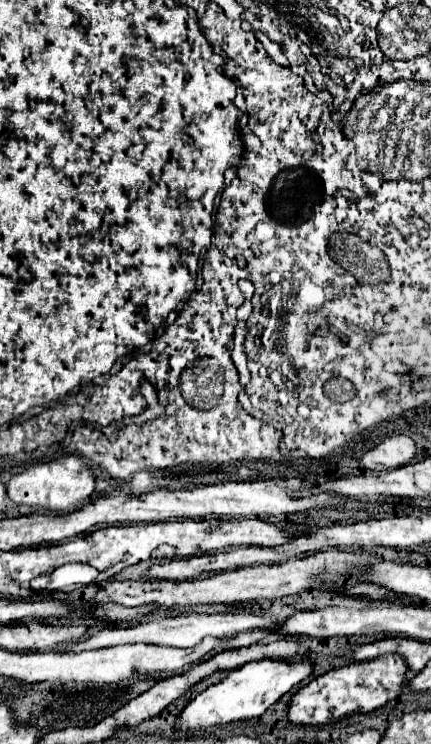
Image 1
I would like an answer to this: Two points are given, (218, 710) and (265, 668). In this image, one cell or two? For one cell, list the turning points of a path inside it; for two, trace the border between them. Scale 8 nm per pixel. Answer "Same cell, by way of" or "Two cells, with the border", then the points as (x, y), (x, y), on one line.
Same cell, by way of (243, 692)

